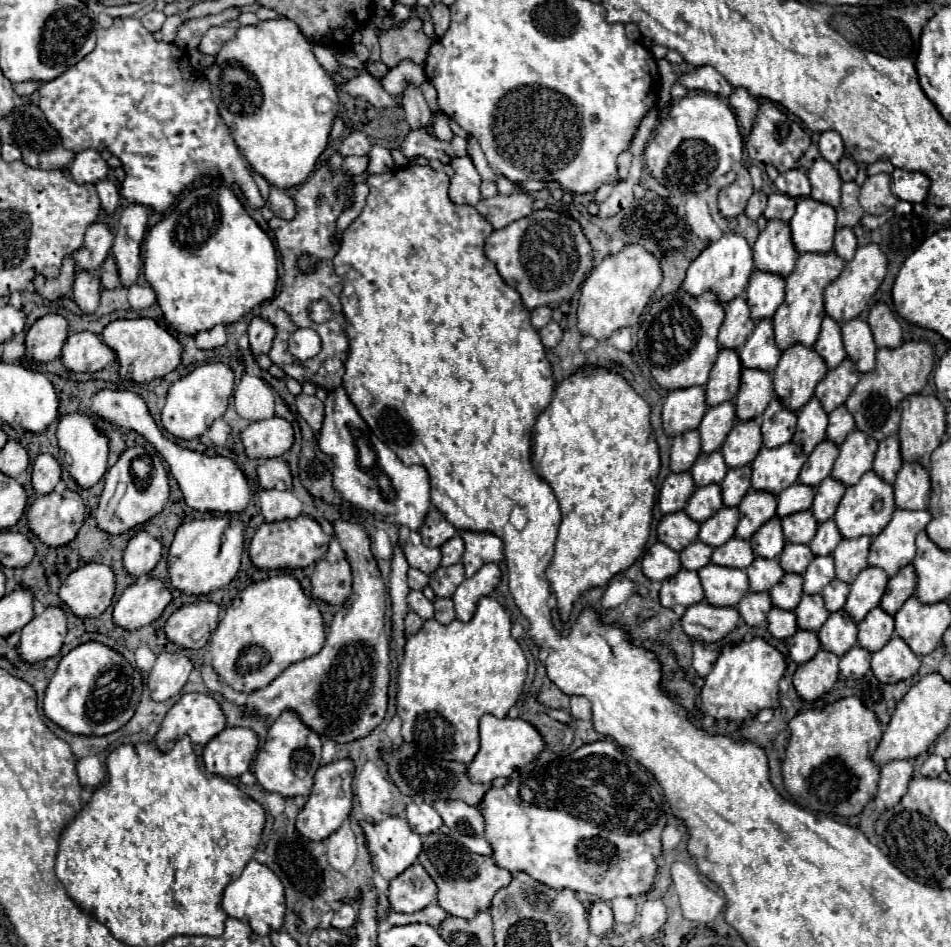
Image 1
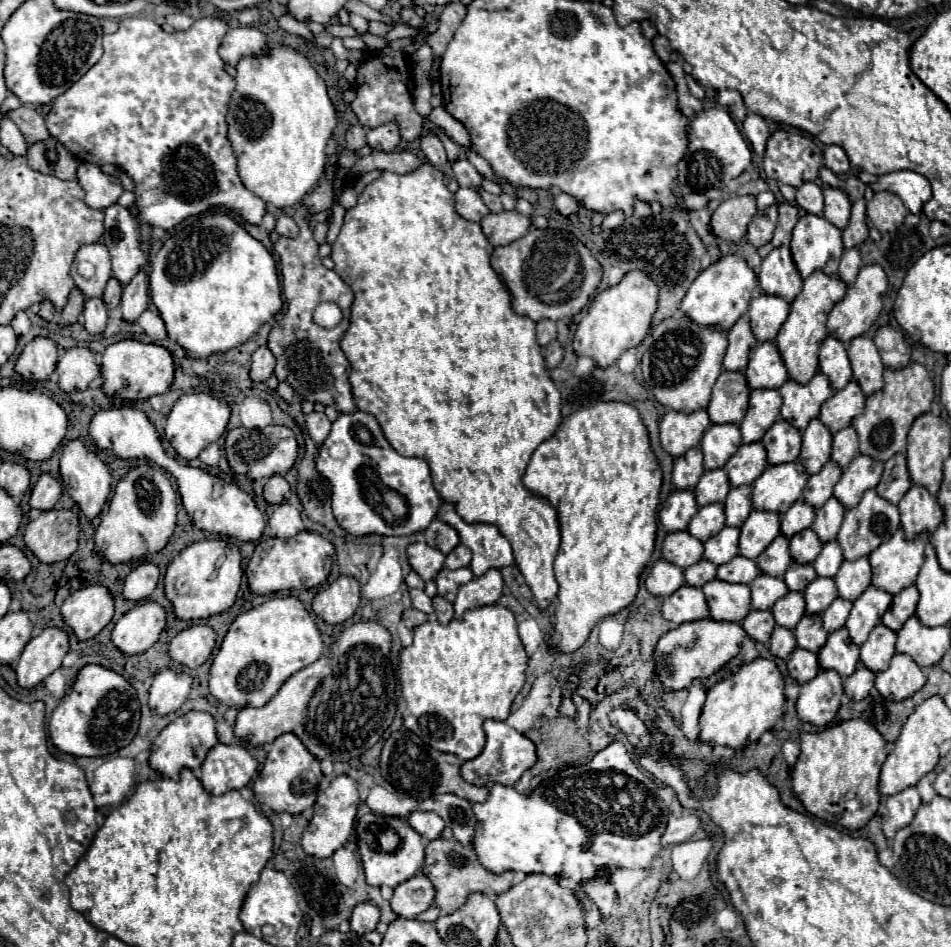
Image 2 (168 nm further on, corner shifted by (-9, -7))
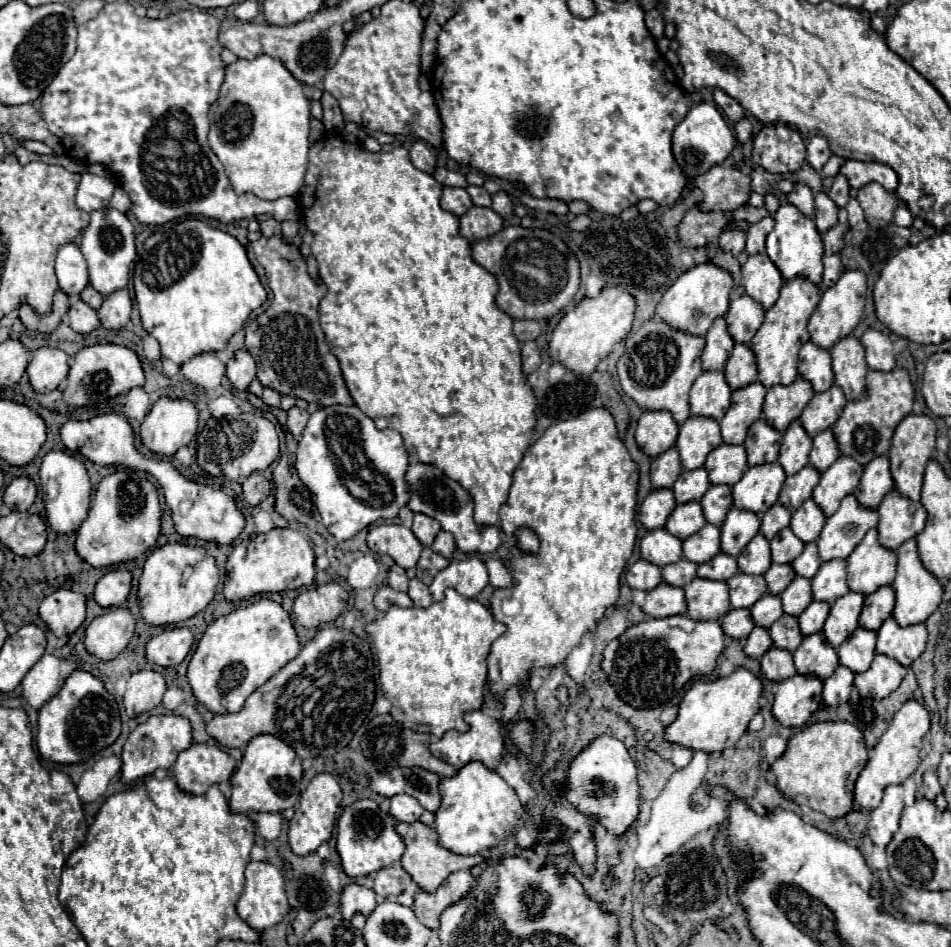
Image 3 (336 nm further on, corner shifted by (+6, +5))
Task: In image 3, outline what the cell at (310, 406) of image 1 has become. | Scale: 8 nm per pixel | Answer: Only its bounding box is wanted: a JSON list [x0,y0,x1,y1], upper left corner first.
[287,407,309,441]

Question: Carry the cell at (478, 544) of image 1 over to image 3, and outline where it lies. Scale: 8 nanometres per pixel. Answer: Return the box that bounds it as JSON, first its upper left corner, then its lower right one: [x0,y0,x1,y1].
[405,463,503,553]

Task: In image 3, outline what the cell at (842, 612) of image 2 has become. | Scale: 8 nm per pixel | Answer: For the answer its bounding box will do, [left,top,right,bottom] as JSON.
[799,601,829,637]

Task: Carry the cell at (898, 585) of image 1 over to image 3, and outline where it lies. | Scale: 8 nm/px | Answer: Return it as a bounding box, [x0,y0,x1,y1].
[859,587,895,631]

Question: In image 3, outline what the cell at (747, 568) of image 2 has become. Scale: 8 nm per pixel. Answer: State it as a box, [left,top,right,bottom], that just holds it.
[697,553,739,581]

